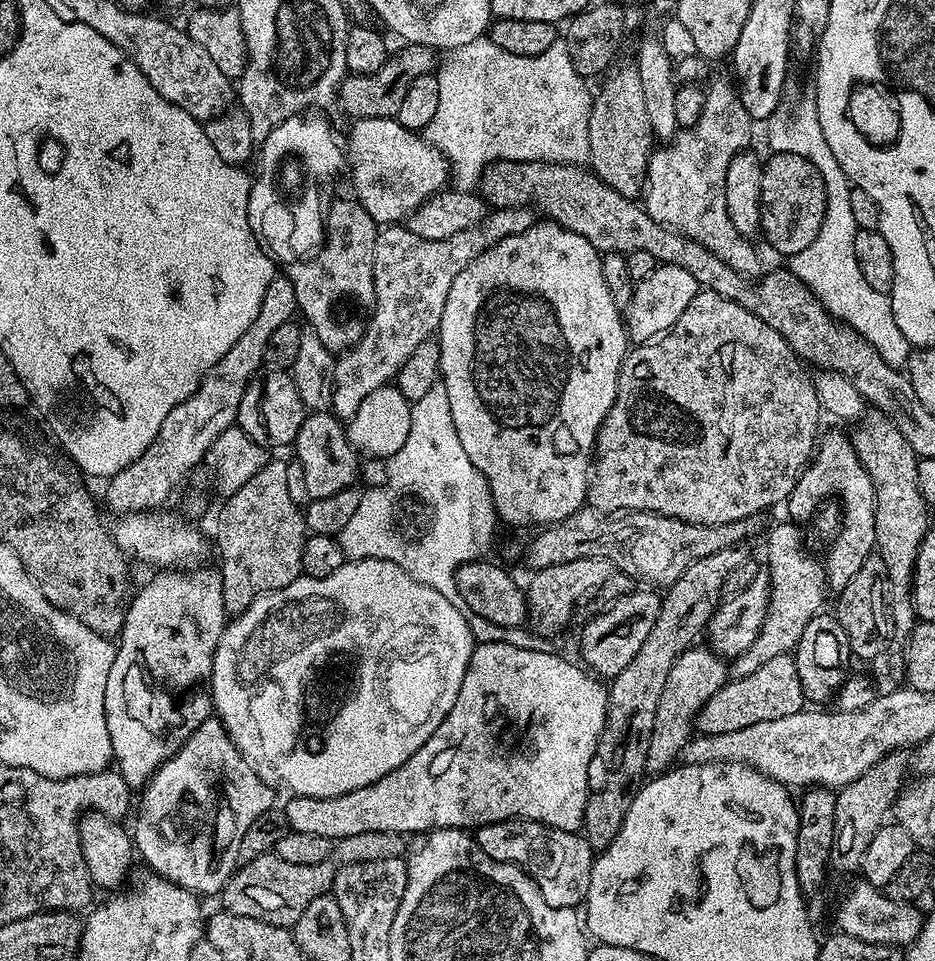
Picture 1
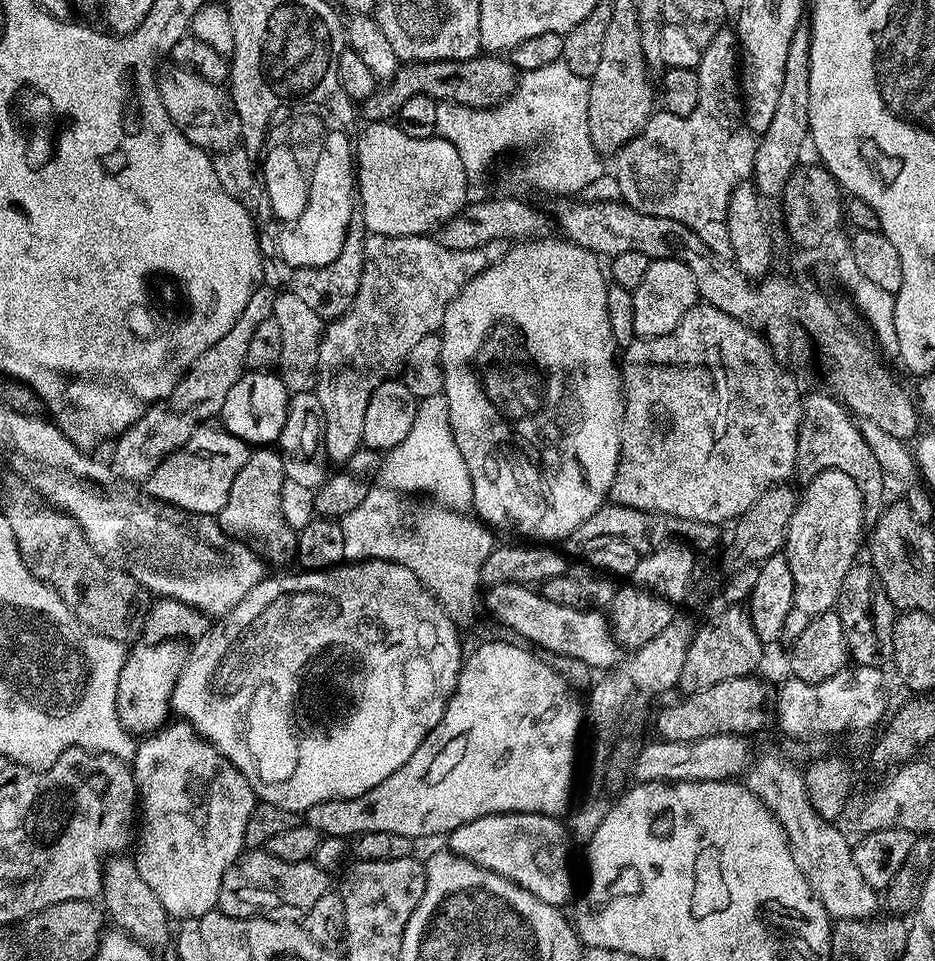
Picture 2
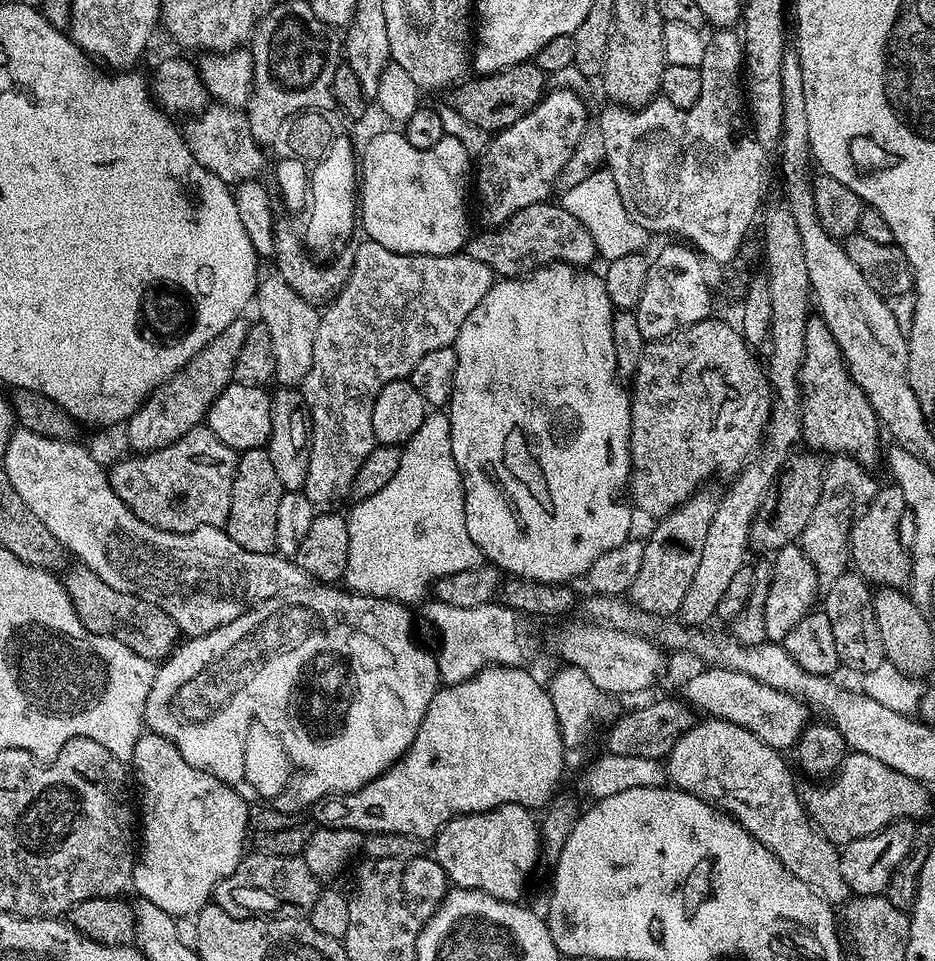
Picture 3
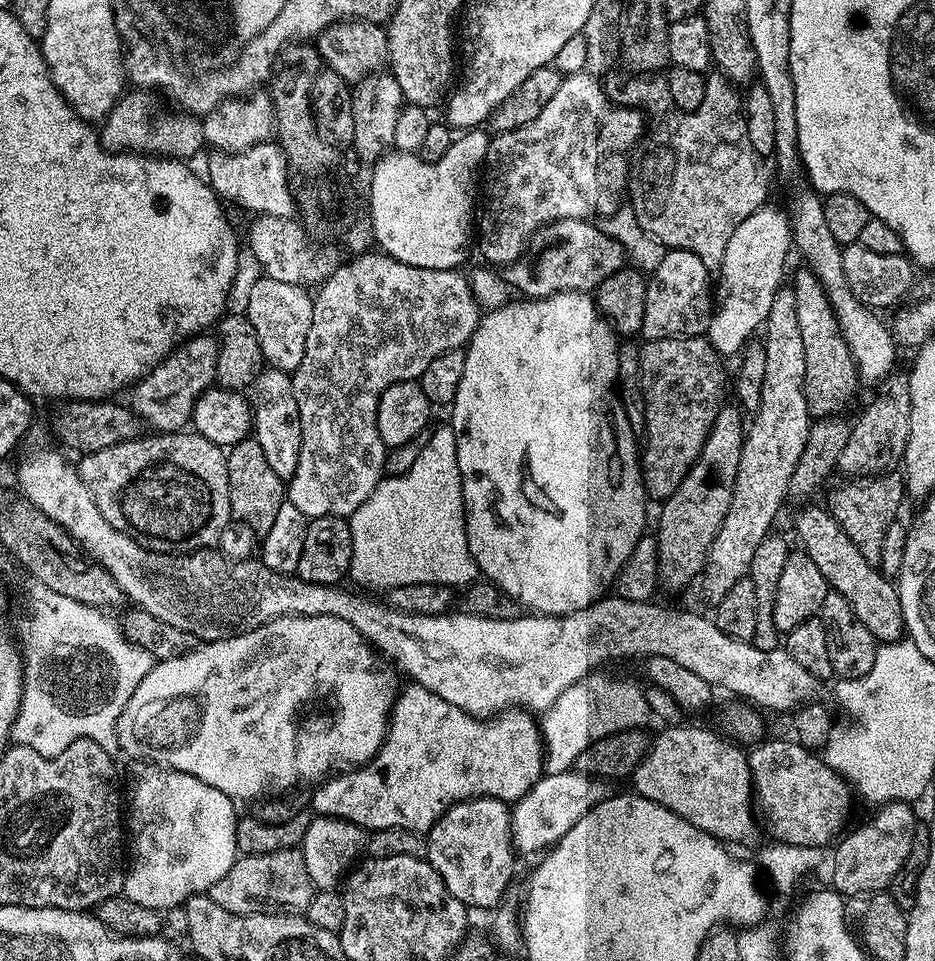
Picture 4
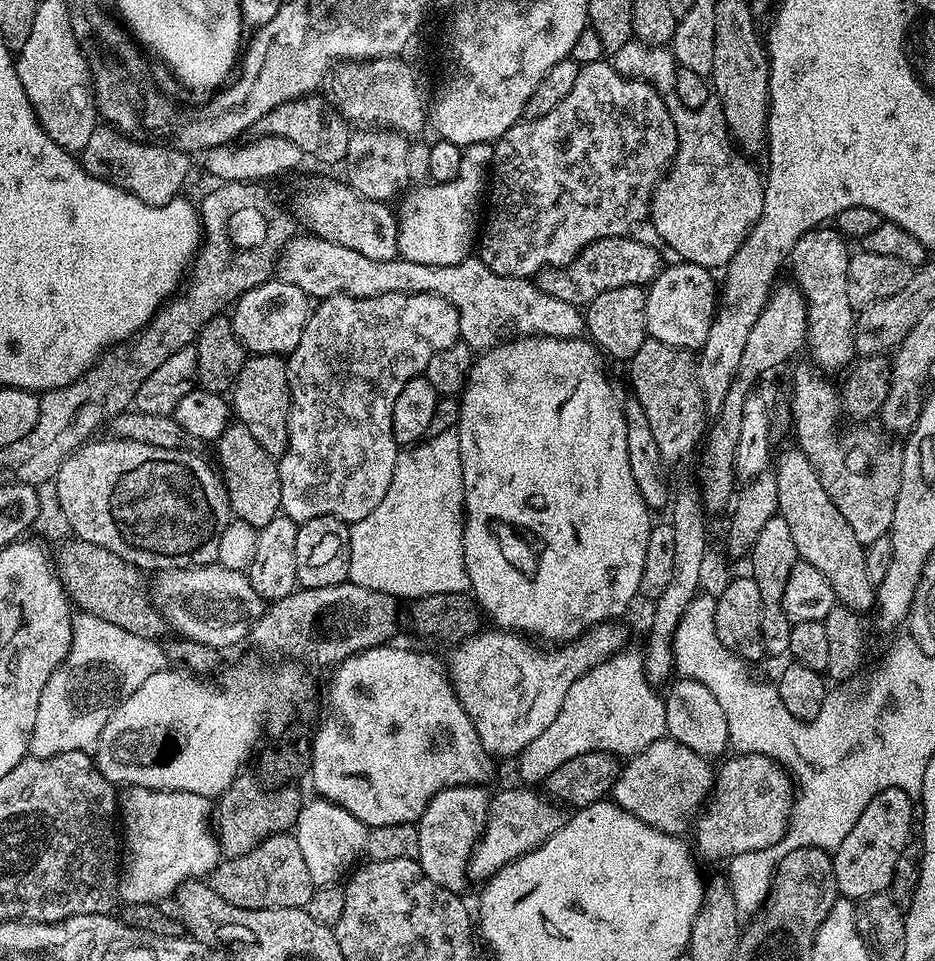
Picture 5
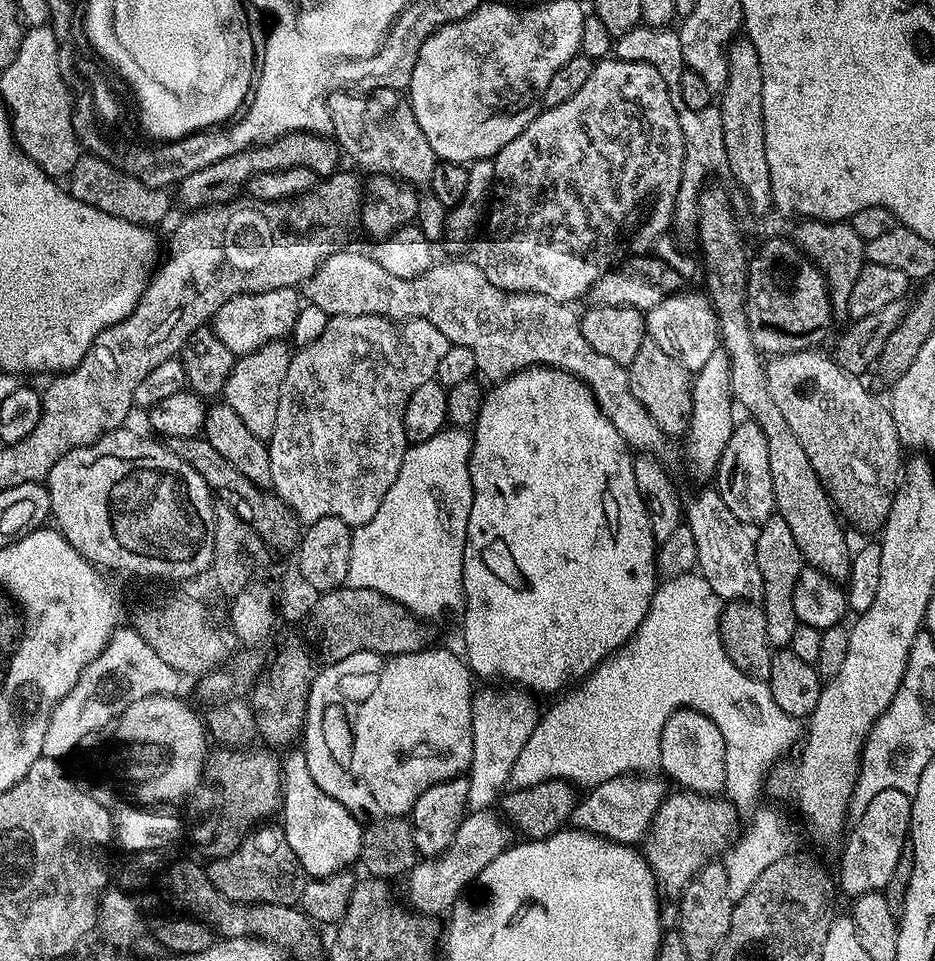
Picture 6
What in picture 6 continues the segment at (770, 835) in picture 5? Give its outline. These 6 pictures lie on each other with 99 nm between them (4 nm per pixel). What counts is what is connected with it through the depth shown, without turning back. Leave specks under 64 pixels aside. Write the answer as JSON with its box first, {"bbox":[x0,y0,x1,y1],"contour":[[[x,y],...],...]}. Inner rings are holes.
{"bbox":[646,790,742,897],"contour":[[[676,790],[673,796],[672,793],[665,795],[646,837],[646,845],[648,844],[646,859],[665,897],[679,897],[684,887],[708,863],[723,857],[724,853],[737,842],[742,832],[742,824],[740,826],[736,812],[737,805],[720,794]]]}

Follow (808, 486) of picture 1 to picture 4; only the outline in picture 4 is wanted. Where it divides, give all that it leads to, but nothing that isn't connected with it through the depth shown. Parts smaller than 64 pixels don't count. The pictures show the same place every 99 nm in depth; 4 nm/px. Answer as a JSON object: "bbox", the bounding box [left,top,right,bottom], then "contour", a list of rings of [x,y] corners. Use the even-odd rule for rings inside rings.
{"bbox":[790,266,858,418],"contour":[[[800,266],[790,284],[796,293],[798,327],[802,334],[802,346],[806,349],[804,393],[808,411],[816,418],[843,413],[843,408],[851,402],[852,395],[856,392],[858,377],[850,346],[840,333],[836,311],[832,309],[822,282],[808,267]]]}

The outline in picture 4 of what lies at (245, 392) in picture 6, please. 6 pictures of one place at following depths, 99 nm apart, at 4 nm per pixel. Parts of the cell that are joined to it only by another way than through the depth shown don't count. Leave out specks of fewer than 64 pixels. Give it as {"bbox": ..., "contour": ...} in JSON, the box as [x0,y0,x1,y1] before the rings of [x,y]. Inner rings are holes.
{"bbox":[246,366,302,482],"contour":[[[271,366],[265,367],[254,378],[246,395],[252,408],[254,439],[262,446],[262,454],[266,454],[266,463],[274,469],[274,474],[287,482],[292,479],[294,470],[298,470],[302,446],[302,422],[298,418],[298,398],[294,398],[291,375]]]}

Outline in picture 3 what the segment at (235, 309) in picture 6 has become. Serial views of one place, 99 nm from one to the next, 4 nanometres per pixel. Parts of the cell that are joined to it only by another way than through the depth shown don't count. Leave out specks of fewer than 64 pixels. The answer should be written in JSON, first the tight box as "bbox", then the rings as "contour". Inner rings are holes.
{"bbox":[254,276,320,388],"contour":[[[271,276],[269,280],[259,281],[254,308],[260,311],[259,323],[270,330],[274,342],[275,383],[285,388],[296,388],[303,385],[306,374],[310,374],[310,362],[314,362],[314,334],[318,334],[320,312],[317,305],[296,294],[280,276]]]}

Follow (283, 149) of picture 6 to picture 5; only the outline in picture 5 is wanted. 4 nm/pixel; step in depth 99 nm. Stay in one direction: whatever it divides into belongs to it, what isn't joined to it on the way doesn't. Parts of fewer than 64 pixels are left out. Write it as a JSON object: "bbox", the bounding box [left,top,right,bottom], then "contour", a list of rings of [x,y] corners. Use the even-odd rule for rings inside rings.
{"bbox":[259,94,350,164],"contour":[[[311,94],[299,100],[286,101],[285,104],[270,110],[259,122],[261,129],[270,136],[281,136],[284,140],[294,142],[304,151],[305,157],[317,160],[320,164],[336,164],[347,161],[348,142],[350,139],[349,121],[340,115],[339,111],[320,94]]]}

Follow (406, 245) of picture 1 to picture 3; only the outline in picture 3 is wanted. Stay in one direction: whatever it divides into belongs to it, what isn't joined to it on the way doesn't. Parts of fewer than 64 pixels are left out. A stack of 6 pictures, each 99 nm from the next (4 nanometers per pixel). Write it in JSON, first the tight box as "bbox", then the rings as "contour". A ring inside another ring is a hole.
{"bbox":[302,238,493,506],"contour":[[[367,238],[357,243],[348,281],[320,312],[318,334],[314,334],[314,362],[310,362],[310,374],[306,374],[302,385],[304,407],[310,421],[308,469],[302,491],[312,504],[328,506],[331,500],[340,500],[351,493],[362,462],[377,445],[373,413],[379,392],[387,383],[411,377],[414,366],[418,366],[430,350],[453,347],[462,322],[466,322],[470,310],[486,298],[493,283],[492,268],[466,254],[398,254]]]}

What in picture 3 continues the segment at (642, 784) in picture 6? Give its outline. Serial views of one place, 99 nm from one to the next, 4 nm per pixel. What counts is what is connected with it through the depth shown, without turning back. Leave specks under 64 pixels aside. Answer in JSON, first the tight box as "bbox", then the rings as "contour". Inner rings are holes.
{"bbox":[666,718,850,906],"contour":[[[704,718],[704,721],[693,723],[690,730],[686,730],[674,742],[671,752],[666,757],[666,776],[675,787],[684,792],[702,798],[708,804],[714,804],[722,812],[727,812],[733,820],[752,835],[762,846],[766,846],[782,862],[794,878],[807,884],[812,891],[824,897],[829,904],[840,906],[849,899],[850,893],[846,886],[846,878],[840,873],[841,849],[828,841],[816,829],[815,824],[808,819],[808,812],[804,809],[801,793],[796,792],[796,780],[788,769],[785,758],[779,751],[772,749],[755,736],[748,729],[735,725],[734,722]]]}

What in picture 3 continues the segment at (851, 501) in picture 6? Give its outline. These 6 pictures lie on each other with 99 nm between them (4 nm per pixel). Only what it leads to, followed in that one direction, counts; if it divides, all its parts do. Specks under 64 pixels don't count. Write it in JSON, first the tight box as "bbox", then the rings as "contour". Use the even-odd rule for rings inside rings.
{"bbox":[848,487,911,589],"contour":[[[881,487],[877,491],[876,497],[868,501],[863,511],[853,519],[852,530],[848,534],[850,564],[868,581],[869,585],[903,589],[911,581],[910,552],[909,549],[902,546],[897,532],[899,516],[904,509],[906,509],[906,505],[900,488]]]}

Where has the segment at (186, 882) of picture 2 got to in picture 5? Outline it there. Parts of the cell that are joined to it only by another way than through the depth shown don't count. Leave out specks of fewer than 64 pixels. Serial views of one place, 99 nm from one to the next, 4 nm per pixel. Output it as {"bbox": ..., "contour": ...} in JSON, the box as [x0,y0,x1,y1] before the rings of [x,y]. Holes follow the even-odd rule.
{"bbox":[118,786,222,905],"contour":[[[139,786],[121,791],[118,816],[122,821],[123,843],[128,843],[128,861],[123,861],[120,872],[119,899],[125,905],[156,904],[173,895],[182,882],[215,873],[222,853],[210,823],[213,812],[207,796]]]}

